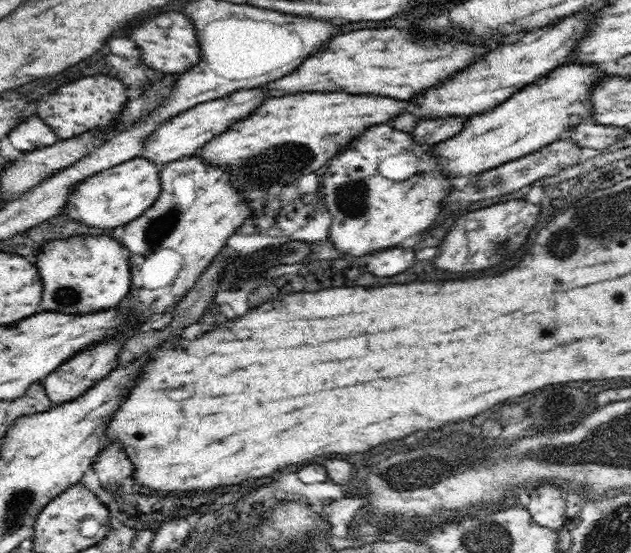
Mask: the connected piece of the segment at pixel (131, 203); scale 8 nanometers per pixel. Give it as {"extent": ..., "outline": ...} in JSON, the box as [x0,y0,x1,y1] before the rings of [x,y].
{"extent":[69,155,161,229],"outline":[[[139,155],[123,165],[115,165],[113,169],[105,169],[81,181],[69,195],[69,203],[77,211],[77,221],[101,229],[113,229],[133,221],[157,201],[161,189],[159,173],[161,171],[155,165],[151,165],[147,159]]]}

